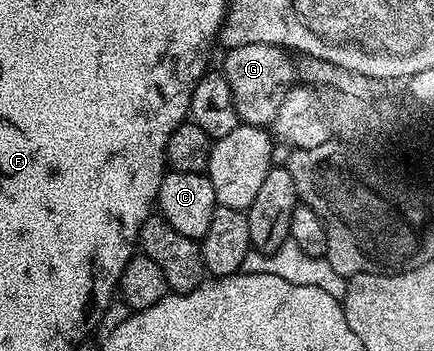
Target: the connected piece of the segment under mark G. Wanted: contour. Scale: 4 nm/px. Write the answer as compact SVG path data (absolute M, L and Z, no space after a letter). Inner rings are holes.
M273 44L238 46L227 49L226 55L222 71L234 94L234 106L241 121L257 126L271 125L278 106L282 106L298 80L297 65L288 57L291 55Z

